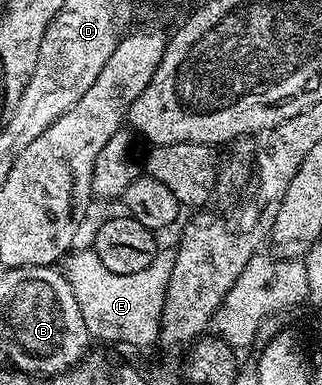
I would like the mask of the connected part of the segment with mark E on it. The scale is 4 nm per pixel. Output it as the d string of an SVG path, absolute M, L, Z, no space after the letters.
M89 247L74 248L63 261L65 278L71 291L75 291L75 303L79 303L79 311L83 311L83 323L87 323L90 338L122 341L125 345L149 345L160 338L161 312L172 270L172 256L165 251L158 252L151 267L143 267L143 271L135 271L135 275L115 275L115 271L107 271L99 255Z

